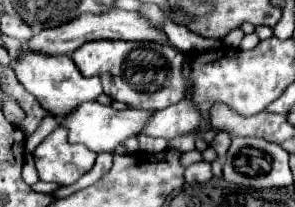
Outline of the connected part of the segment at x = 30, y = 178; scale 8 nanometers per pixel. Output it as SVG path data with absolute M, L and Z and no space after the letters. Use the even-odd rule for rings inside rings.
M31 156L27 158L27 162L25 162L25 166L23 166L23 180L25 180L29 186L33 186L35 182L39 182L39 176L37 176L37 170L35 170L35 164L33 164L33 158L31 158Z

